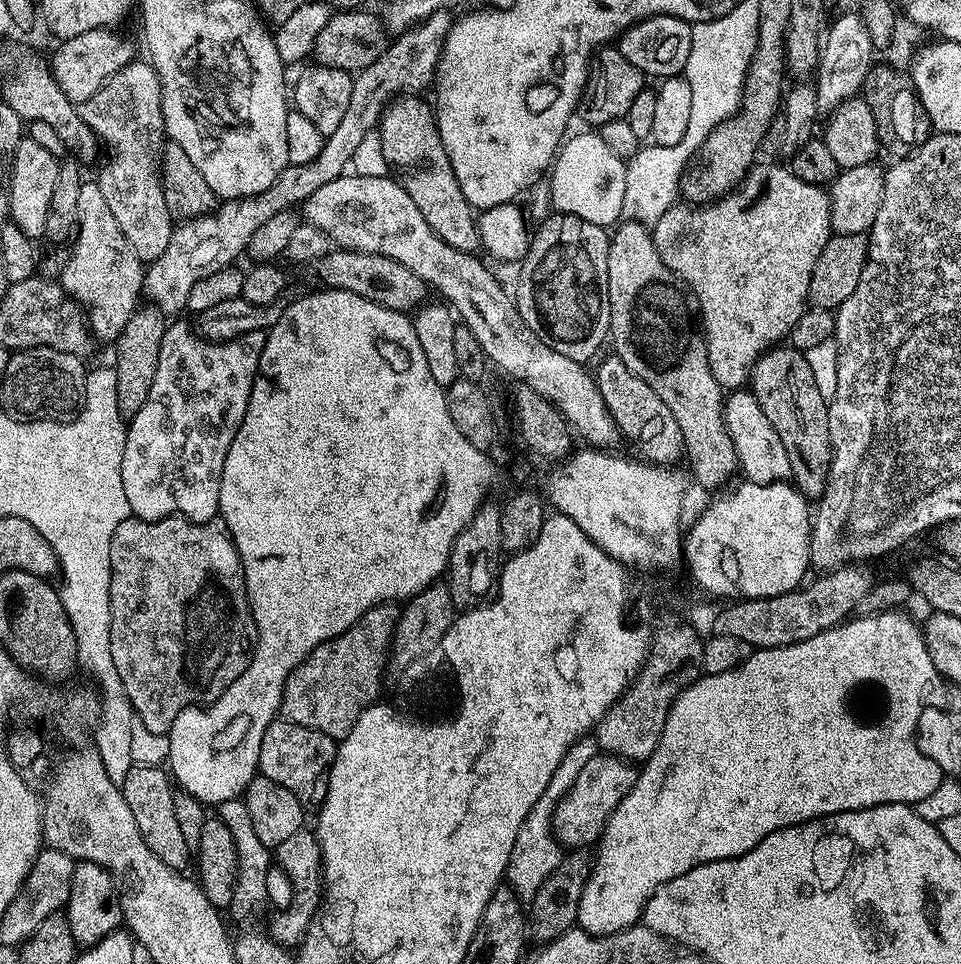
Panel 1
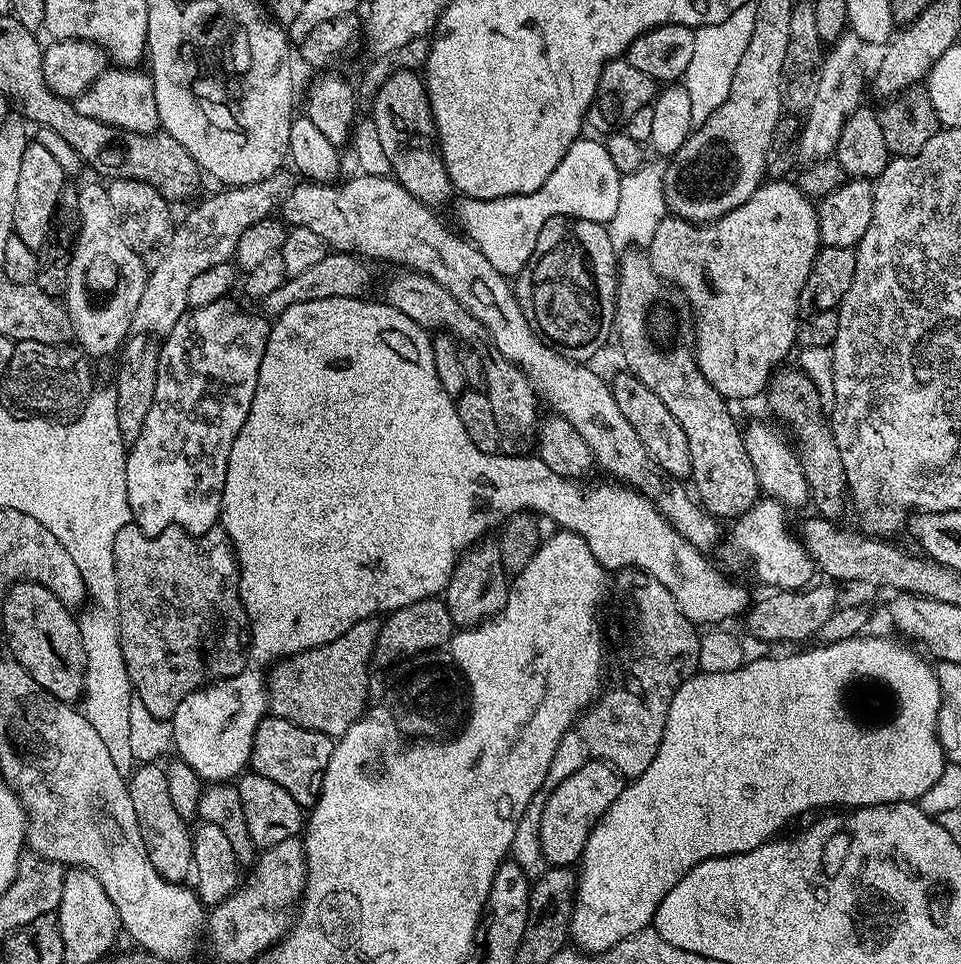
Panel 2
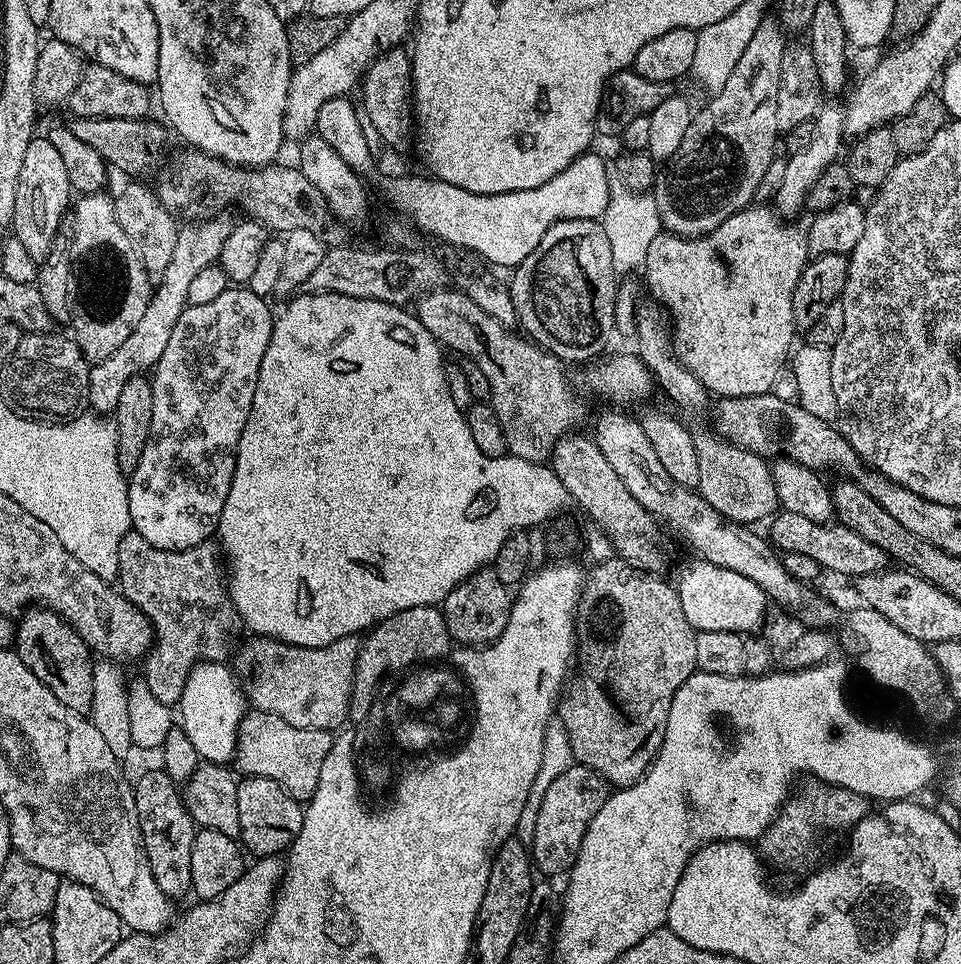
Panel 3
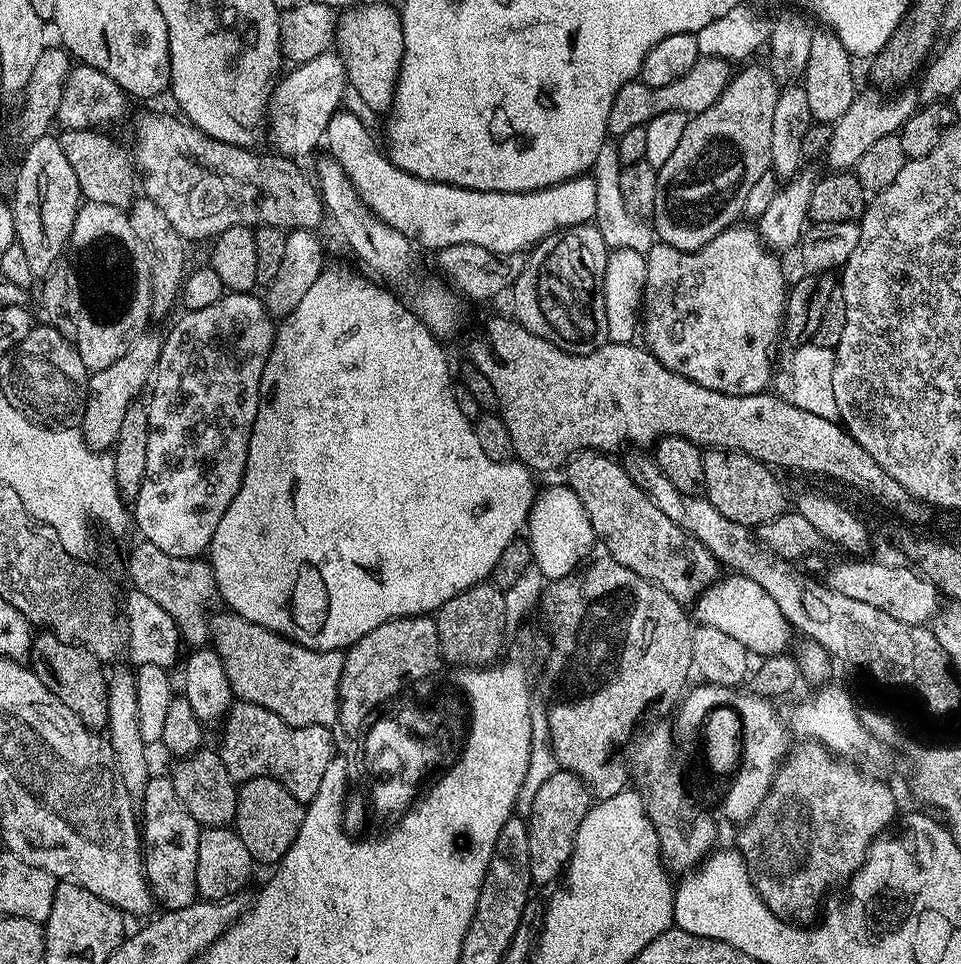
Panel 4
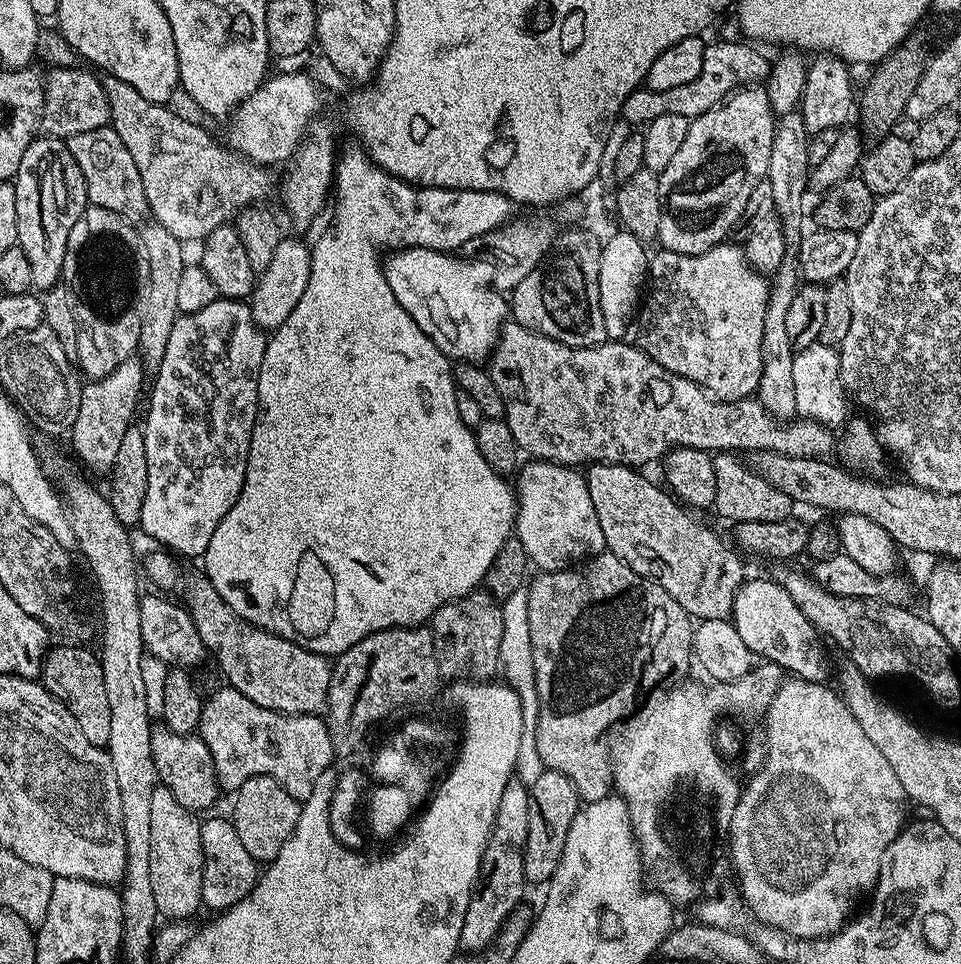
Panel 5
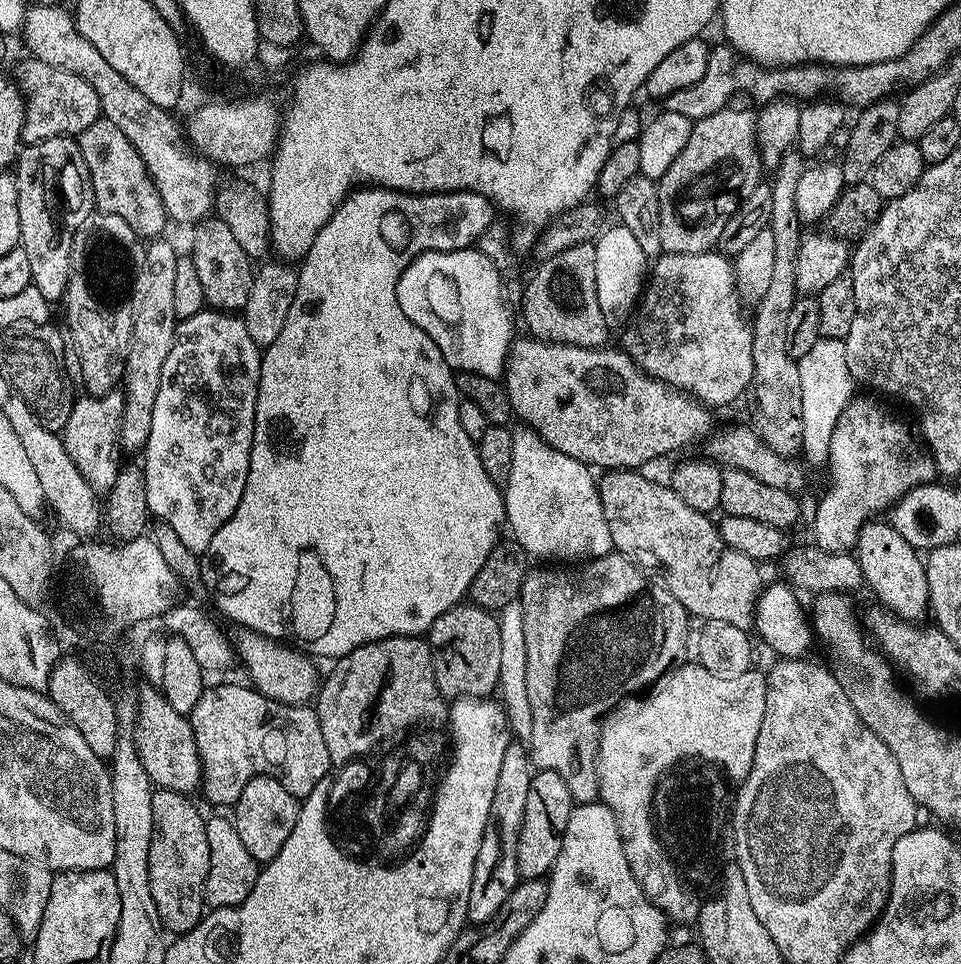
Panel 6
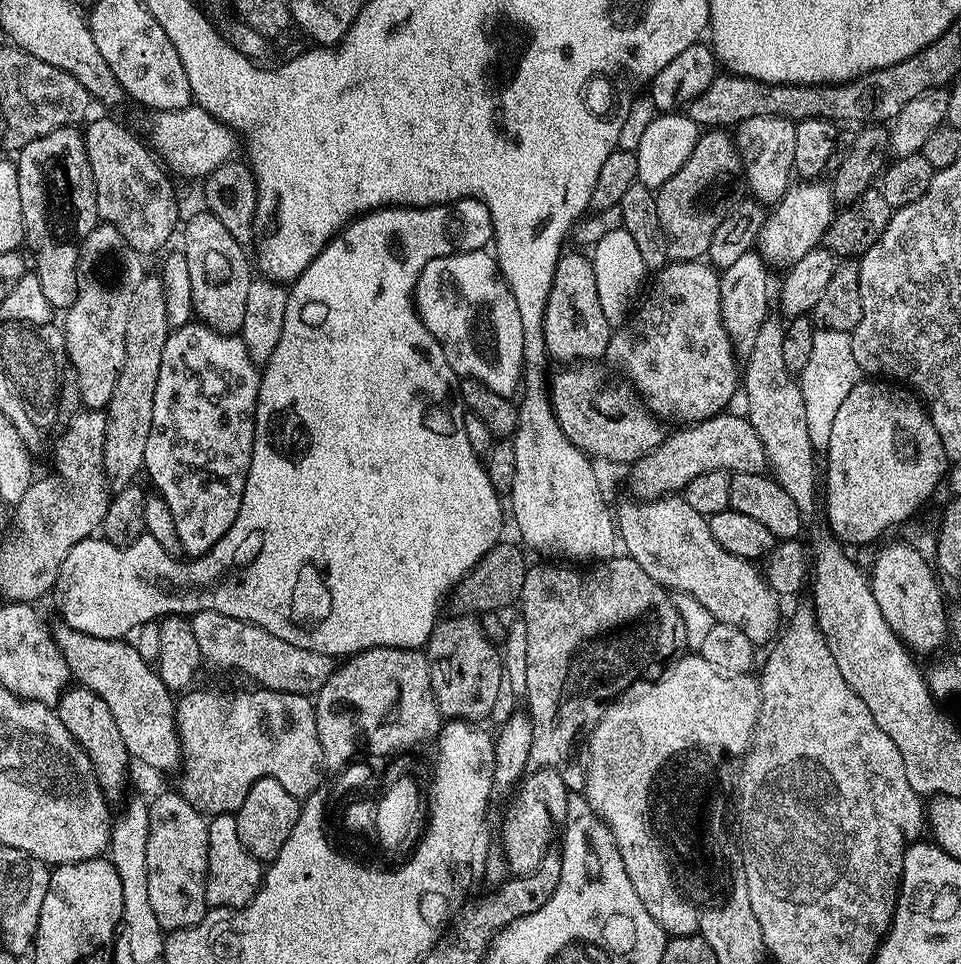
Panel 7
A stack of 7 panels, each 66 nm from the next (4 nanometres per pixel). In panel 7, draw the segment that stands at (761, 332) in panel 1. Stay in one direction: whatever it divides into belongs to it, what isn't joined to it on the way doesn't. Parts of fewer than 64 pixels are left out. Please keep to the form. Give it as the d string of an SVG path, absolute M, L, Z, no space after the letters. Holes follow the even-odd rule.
M703 259L699 260L673 260L659 272L655 273L654 280L656 280L656 289L649 294L648 297L643 297L642 303L631 313L630 319L621 324L619 328L615 329L608 343L609 353L620 355L620 360L624 363L623 375L627 377L633 388L636 389L641 400L648 406L649 412L655 414L657 417L665 418L664 416L673 416L674 419L680 420L676 422L695 422L698 420L709 420L712 416L719 416L725 411L724 408L732 400L732 395L737 395L738 385L742 380L742 372L736 363L738 357L736 351L732 349L732 339L726 332L726 326L722 322L722 306L720 305L720 278L717 269L713 268L711 264L705 262Z

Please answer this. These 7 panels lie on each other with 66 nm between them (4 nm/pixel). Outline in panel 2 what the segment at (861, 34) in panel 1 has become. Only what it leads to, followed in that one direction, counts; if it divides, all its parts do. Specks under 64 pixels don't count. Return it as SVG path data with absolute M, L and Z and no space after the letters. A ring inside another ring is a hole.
M846 30L837 40L831 41L825 51L822 74L818 78L818 95L803 117L804 129L800 132L798 143L801 161L827 160L835 153L838 138L842 138L842 126L846 126L850 114L861 107L863 101L860 99L864 96L864 51L864 40L851 30Z

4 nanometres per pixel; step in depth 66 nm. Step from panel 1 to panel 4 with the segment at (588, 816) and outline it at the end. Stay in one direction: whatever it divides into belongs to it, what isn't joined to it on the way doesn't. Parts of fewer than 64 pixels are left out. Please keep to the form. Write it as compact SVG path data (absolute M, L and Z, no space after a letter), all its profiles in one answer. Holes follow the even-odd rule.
M558 770L542 782L538 794L534 797L534 806L526 818L528 837L530 838L530 874L533 885L552 884L564 875L568 860L574 850L574 838L578 834L578 826L582 826L582 818L591 810L594 797L582 778L573 772Z

